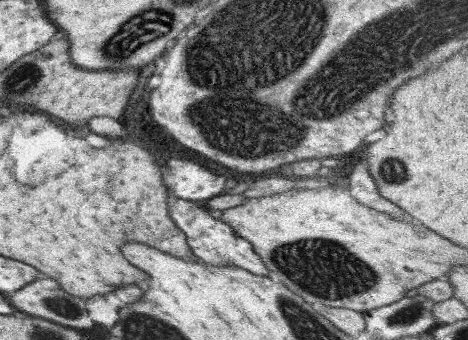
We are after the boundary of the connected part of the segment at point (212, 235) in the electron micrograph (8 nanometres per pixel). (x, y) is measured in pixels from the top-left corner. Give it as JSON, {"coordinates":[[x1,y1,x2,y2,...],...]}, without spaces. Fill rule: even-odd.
{"coordinates":[[170,196,169,199,170,216,177,224,177,227,186,235,186,242,192,254,198,259,211,265,236,265,241,269,251,271,255,275,269,277,263,261,257,257,253,246,242,237,239,237,234,229,223,220,213,218,199,202,187,201,178,197]]}

